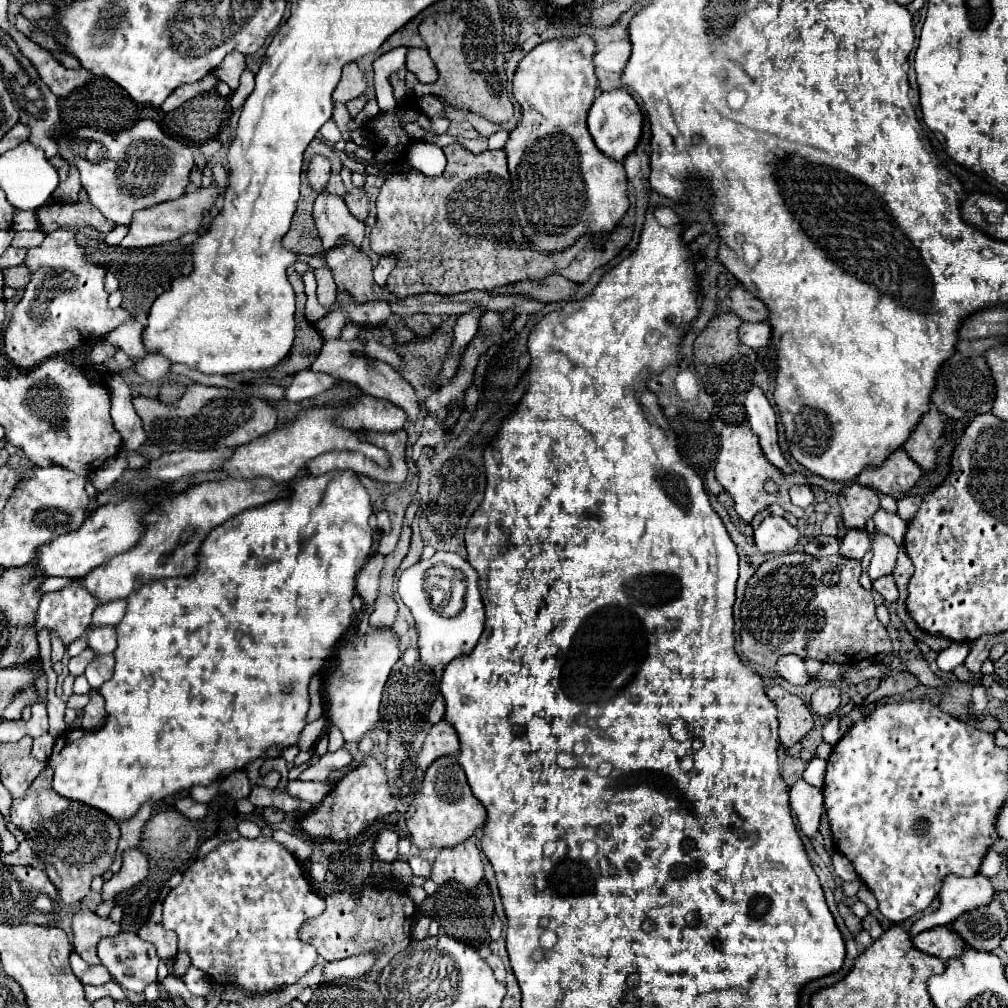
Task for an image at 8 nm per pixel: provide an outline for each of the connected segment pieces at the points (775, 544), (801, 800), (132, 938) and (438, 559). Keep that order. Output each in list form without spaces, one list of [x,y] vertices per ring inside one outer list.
[[[778,515],[764,517],[754,529],[754,543],[762,553],[788,553],[800,537],[800,531]]]
[[[802,779],[796,781],[790,789],[790,809],[794,811],[802,833],[806,837],[814,837],[818,833],[820,817],[824,813],[822,789],[816,789]]]
[[[118,933],[116,937],[102,939],[98,945],[98,957],[102,965],[110,971],[114,981],[128,991],[142,993],[146,985],[156,981],[156,967],[160,963],[156,947],[152,947],[152,943],[144,943],[136,933]]]
[[[436,551],[432,559],[418,561],[400,575],[398,593],[414,615],[420,661],[426,667],[444,667],[476,647],[484,627],[484,603],[478,591],[478,575],[466,559],[456,553]]]

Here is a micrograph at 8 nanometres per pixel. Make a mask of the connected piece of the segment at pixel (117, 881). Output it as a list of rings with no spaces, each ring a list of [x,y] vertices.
[[[130,849],[124,853],[122,869],[104,883],[102,901],[114,901],[122,891],[138,885],[148,877],[148,859],[140,849]]]

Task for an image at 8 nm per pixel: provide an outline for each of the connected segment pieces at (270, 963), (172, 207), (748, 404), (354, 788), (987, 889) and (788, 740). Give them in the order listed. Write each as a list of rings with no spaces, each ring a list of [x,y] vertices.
[[[260,835],[260,837],[256,837],[256,839],[238,837],[236,841],[226,841],[226,843],[218,845],[214,851],[210,851],[210,853],[204,855],[202,859],[196,859],[196,861],[184,871],[182,883],[180,883],[176,889],[172,889],[172,891],[166,895],[166,899],[164,899],[164,919],[162,919],[162,925],[164,925],[164,929],[170,929],[170,931],[174,931],[174,933],[178,935],[178,951],[186,953],[186,955],[190,957],[190,961],[192,961],[192,965],[194,965],[196,969],[204,971],[216,985],[222,985],[222,987],[228,987],[228,985],[230,985],[230,987],[236,987],[236,989],[242,989],[242,991],[246,991],[246,993],[256,995],[256,993],[268,993],[268,991],[276,991],[276,989],[280,989],[280,987],[298,983],[298,979],[300,979],[302,975],[306,975],[306,973],[316,965],[316,959],[318,959],[316,949],[314,949],[312,945],[302,943],[300,937],[298,937],[298,931],[300,931],[300,927],[302,927],[302,923],[304,923],[306,919],[312,919],[312,917],[322,915],[324,909],[326,909],[324,899],[320,899],[320,897],[314,893],[310,881],[304,877],[304,871],[302,871],[298,859],[296,859],[284,845],[280,845],[280,843],[274,841],[272,837],[264,837],[264,835]]]
[[[212,181],[208,187],[200,187],[196,191],[190,191],[186,195],[182,195],[176,201],[166,201],[160,205],[152,205],[148,209],[142,209],[134,215],[132,223],[130,223],[130,231],[124,237],[122,245],[124,247],[152,247],[152,245],[160,245],[160,243],[170,243],[180,239],[186,233],[198,231],[202,227],[202,217],[206,211],[210,211],[214,207],[214,201],[222,195],[224,191],[218,187],[216,181]]]
[[[752,387],[746,395],[744,401],[746,413],[748,413],[748,423],[754,431],[754,435],[760,441],[762,453],[766,455],[766,459],[784,475],[792,475],[794,469],[788,465],[788,461],[784,459],[780,445],[778,445],[778,429],[776,429],[776,413],[770,405],[770,401],[766,399],[766,395],[758,389]]]
[[[368,757],[360,763],[358,769],[350,771],[340,783],[334,785],[332,793],[324,797],[324,803],[318,805],[314,811],[306,813],[300,819],[300,829],[306,831],[314,839],[328,839],[344,841],[356,837],[364,827],[372,825],[378,817],[394,812],[393,792],[397,787],[389,787],[384,767],[374,759]]]
[[[980,873],[974,877],[948,875],[948,879],[944,879],[942,889],[938,893],[940,909],[936,913],[918,919],[910,929],[910,937],[916,937],[918,933],[938,925],[950,927],[950,923],[954,923],[962,913],[978,909],[978,907],[986,907],[992,901],[994,893],[996,891],[990,879],[986,879]]]
[[[778,685],[770,687],[766,691],[766,695],[778,709],[778,721],[780,721],[780,739],[778,741],[788,751],[814,727],[812,713],[806,709],[806,705],[800,697],[786,693]]]

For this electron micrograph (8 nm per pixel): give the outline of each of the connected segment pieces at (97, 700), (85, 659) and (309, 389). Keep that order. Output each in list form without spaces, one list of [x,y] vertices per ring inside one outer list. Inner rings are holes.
[[[92,693],[88,705],[82,711],[82,729],[96,731],[104,725],[104,699],[100,693]]]
[[[84,649],[80,655],[72,657],[72,659],[70,659],[70,663],[68,663],[70,675],[74,675],[74,677],[82,675],[82,673],[84,673],[84,669],[86,669],[86,665],[92,661],[92,657],[94,657],[94,653],[92,653],[92,651],[88,651],[88,649]]]
[[[310,369],[300,371],[298,375],[294,375],[292,385],[286,389],[286,399],[288,401],[304,401],[310,397],[316,397],[322,391],[328,391],[332,387],[336,387],[340,381],[332,375],[326,373],[314,373]]]

